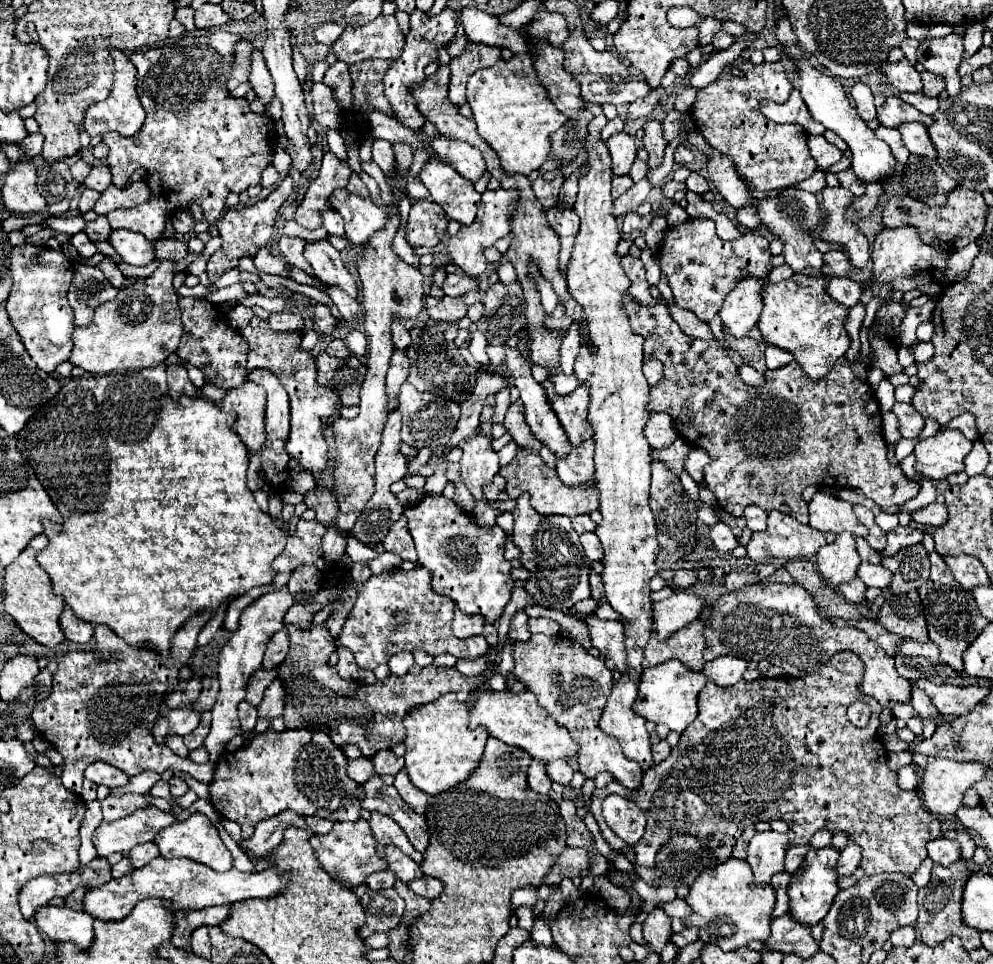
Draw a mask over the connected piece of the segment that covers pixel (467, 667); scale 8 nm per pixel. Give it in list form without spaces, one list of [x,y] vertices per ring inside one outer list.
[[[478,657],[478,659],[474,659],[474,661],[462,659],[462,661],[456,663],[456,669],[460,669],[464,675],[480,675],[480,673],[486,671],[486,667],[488,667],[488,665],[486,665],[484,657]]]

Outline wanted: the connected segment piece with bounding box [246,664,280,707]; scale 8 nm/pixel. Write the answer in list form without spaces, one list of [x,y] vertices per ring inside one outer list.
[[[280,664],[276,667],[266,671],[266,669],[256,669],[256,675],[252,675],[252,679],[248,679],[248,695],[246,695],[246,701],[254,707],[260,705],[262,701],[262,693],[264,689],[274,681],[277,677]]]

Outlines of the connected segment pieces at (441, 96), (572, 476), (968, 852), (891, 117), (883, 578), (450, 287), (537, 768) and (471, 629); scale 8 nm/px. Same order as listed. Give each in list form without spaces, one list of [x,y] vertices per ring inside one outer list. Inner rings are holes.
[[[440,65],[440,69],[438,69],[434,75],[426,77],[424,83],[420,83],[420,85],[408,87],[408,91],[410,91],[412,97],[416,99],[416,107],[418,107],[418,111],[426,117],[426,121],[434,123],[436,129],[438,129],[442,135],[468,141],[472,147],[480,149],[480,153],[482,153],[484,159],[486,159],[486,169],[488,169],[488,173],[498,179],[498,175],[504,175],[502,169],[500,169],[500,159],[498,159],[498,155],[494,155],[494,151],[484,143],[484,139],[480,139],[480,135],[478,135],[478,131],[476,131],[476,121],[474,121],[474,119],[468,119],[468,117],[462,117],[462,115],[458,113],[458,107],[450,103],[450,99],[446,97],[446,95],[448,95],[448,83],[450,83],[450,69],[448,69],[448,65]]]
[[[590,439],[582,447],[574,447],[568,457],[556,461],[556,471],[558,471],[558,477],[562,479],[564,485],[568,485],[568,487],[588,485],[588,487],[592,487],[592,483],[596,481],[594,461],[592,461],[594,443],[596,441]]]
[[[946,831],[946,833],[942,833],[942,837],[958,841],[958,843],[962,845],[962,857],[964,857],[966,861],[972,859],[972,855],[974,855],[974,851],[976,851],[976,843],[974,843],[974,839],[972,839],[966,831]]]
[[[890,95],[886,99],[886,103],[878,109],[878,121],[884,127],[898,127],[900,123],[906,123],[906,121],[916,121],[916,123],[922,123],[928,127],[932,123],[932,117],[924,115],[918,109],[914,109],[912,105],[904,103],[900,97]]]
[[[862,561],[862,563],[860,563],[860,569],[858,569],[858,577],[860,577],[868,587],[884,589],[884,587],[890,585],[892,573],[890,573],[886,567],[882,567],[882,565],[872,565],[872,563]]]
[[[448,273],[442,289],[450,297],[460,297],[472,289],[478,289],[478,281],[470,275],[464,275],[464,273]]]
[[[532,761],[532,763],[530,763],[526,781],[528,781],[528,787],[530,787],[532,791],[540,793],[540,795],[548,795],[550,785],[552,785],[552,781],[550,781],[548,775],[546,775],[546,765],[540,763],[540,761]]]
[[[454,611],[454,621],[452,621],[452,631],[456,637],[466,639],[472,635],[480,635],[484,627],[484,617],[482,615],[464,615],[462,611]]]

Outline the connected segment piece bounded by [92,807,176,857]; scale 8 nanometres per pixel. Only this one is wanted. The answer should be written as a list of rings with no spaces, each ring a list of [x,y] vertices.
[[[146,807],[138,809],[136,813],[112,821],[112,823],[102,823],[96,827],[92,835],[92,843],[98,851],[100,857],[108,857],[110,853],[118,851],[122,855],[128,855],[128,851],[140,843],[148,843],[154,839],[154,835],[172,825],[176,819],[156,807]]]

